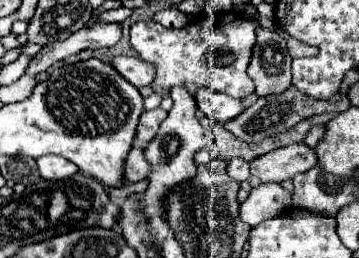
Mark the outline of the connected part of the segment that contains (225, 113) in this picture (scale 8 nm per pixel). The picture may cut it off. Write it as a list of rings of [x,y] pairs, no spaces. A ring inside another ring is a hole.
[[[200,88],[196,92],[196,104],[206,116],[214,118],[216,122],[228,122],[238,114],[242,114],[244,110],[240,100],[230,98],[226,94],[218,94],[216,90],[210,90],[210,88]]]

